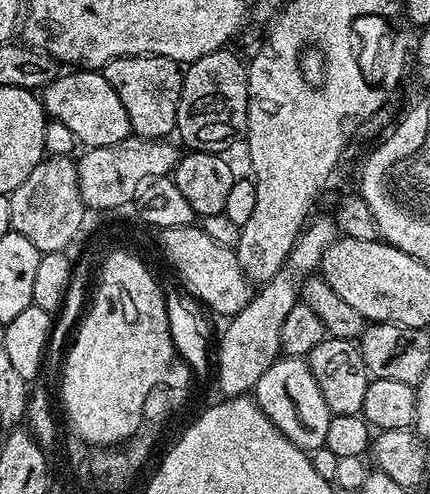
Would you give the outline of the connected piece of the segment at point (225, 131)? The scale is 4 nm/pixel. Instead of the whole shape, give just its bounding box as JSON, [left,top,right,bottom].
[176,48,248,153]

